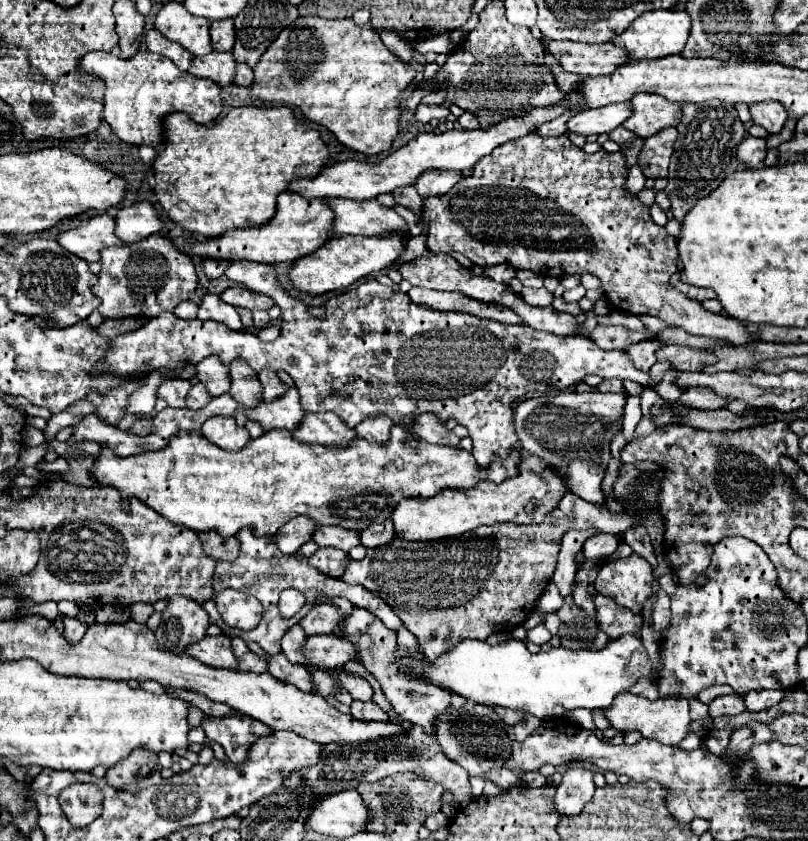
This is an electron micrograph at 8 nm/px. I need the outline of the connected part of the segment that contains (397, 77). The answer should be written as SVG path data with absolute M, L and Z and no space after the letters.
M301 16L295 24L283 28L277 40L267 48L255 66L255 84L251 94L261 100L293 106L307 120L329 128L341 144L361 154L381 154L393 146L399 134L401 102L405 90L413 86L417 70L391 54L381 42L371 22L355 24L353 20L327 20L319 16Z

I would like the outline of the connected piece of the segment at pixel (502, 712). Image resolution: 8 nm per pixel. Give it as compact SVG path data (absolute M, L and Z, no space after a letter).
M495 708L495 712L497 712L497 716L505 722L505 724L509 724L509 726L515 726L521 718L523 718L523 712L519 712L519 710L507 710L507 708Z

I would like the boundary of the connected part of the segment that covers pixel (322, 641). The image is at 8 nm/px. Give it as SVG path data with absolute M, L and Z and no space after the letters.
M319 634L319 636L309 636L305 640L303 652L309 658L309 662L317 666L339 668L355 658L357 648L349 640L339 638L335 634Z

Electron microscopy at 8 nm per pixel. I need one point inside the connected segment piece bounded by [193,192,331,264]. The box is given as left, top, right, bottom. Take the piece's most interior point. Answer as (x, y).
(299, 227)

